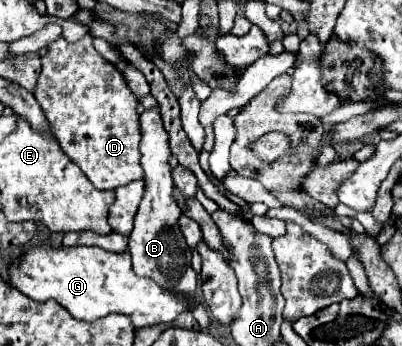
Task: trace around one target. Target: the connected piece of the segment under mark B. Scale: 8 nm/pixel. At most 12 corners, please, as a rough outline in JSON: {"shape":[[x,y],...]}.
{"shape":[[158,107],[140,113],[146,193],[132,269],[180,295],[196,273],[178,225],[172,151]]}

